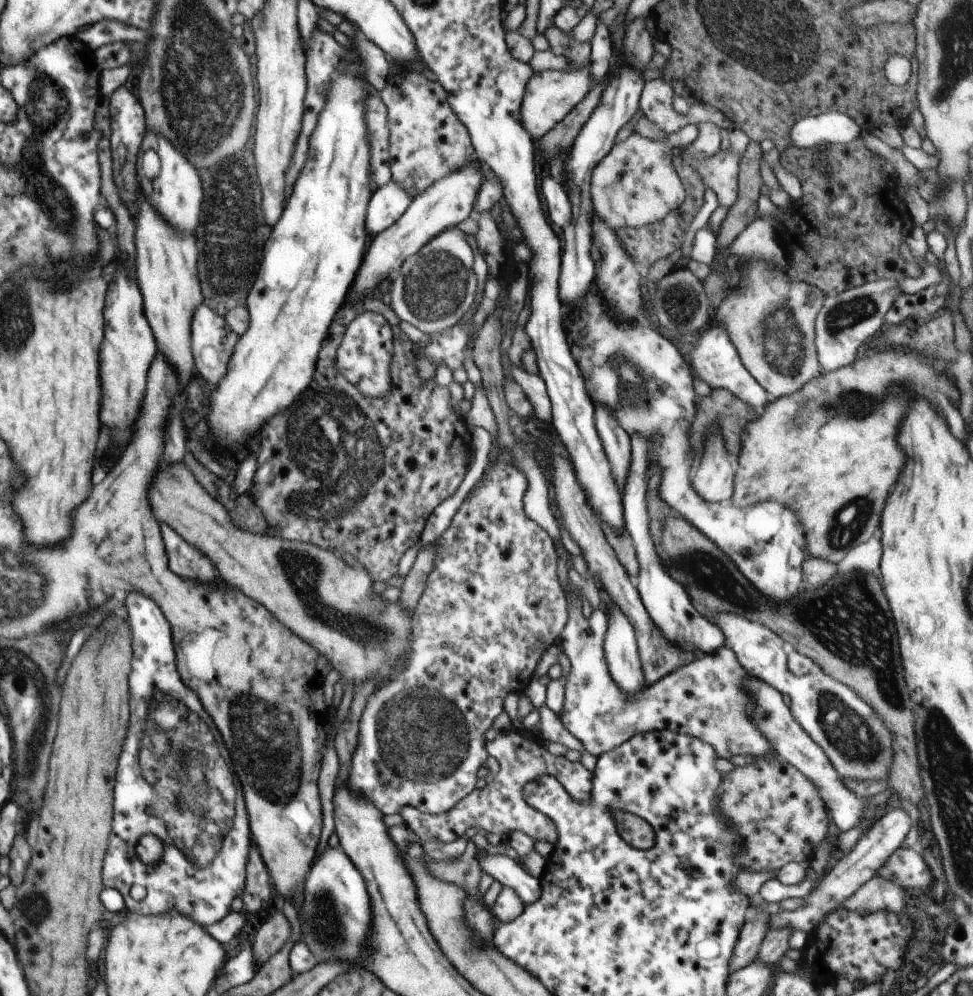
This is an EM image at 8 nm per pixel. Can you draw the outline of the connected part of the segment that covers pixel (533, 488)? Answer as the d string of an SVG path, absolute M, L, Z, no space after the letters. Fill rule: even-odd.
M515 448L516 466L521 470L522 474L527 478L527 489L523 496L524 512L533 521L543 528L553 538L555 542L560 544L560 528L554 514L550 511L550 500L548 492L548 481L542 472L541 466L533 458L520 448Z

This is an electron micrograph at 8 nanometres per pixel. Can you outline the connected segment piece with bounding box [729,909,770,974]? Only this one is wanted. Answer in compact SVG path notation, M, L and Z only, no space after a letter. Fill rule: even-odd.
M759 909L756 911L754 919L745 922L739 934L738 942L729 960L730 974L747 967L756 960L761 942L764 940L765 934L770 930L770 915Z

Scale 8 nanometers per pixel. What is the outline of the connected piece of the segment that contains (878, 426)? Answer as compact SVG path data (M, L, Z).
M882 350L832 372L820 373L791 395L770 398L759 417L750 421L741 434L738 470L731 498L733 505L744 508L778 500L800 516L808 556L838 564L856 544L872 538L886 496L904 466L904 452L896 444L896 428L900 426L908 402L918 396L926 396L932 406L938 408L932 396L934 390L944 392L948 398L952 396L952 386L944 382L932 366L922 364L908 354Z

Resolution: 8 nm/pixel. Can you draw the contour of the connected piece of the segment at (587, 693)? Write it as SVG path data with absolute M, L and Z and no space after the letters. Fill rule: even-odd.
M575 554L561 557L557 562L557 576L561 587L567 593L569 614L558 643L561 644L563 652L571 662L565 688L565 704L558 714L558 718L567 727L568 732L571 732L584 745L588 753L599 757L613 748L618 748L635 734L656 729L668 729L702 740L712 746L721 759L729 759L731 756L738 755L752 755L753 757L777 755L769 745L767 738L764 738L764 735L751 721L754 702L747 691L743 690L743 678L748 674L736 658L735 652L726 646L717 648L714 652L704 656L695 657L692 662L682 664L680 668L661 678L658 682L646 686L644 690L636 692L635 695L627 696L627 692L624 692L611 677L605 659L603 640L608 628L608 615L599 609L588 609L584 598L580 596L569 579L568 561L570 560L577 565L580 563L579 557Z

